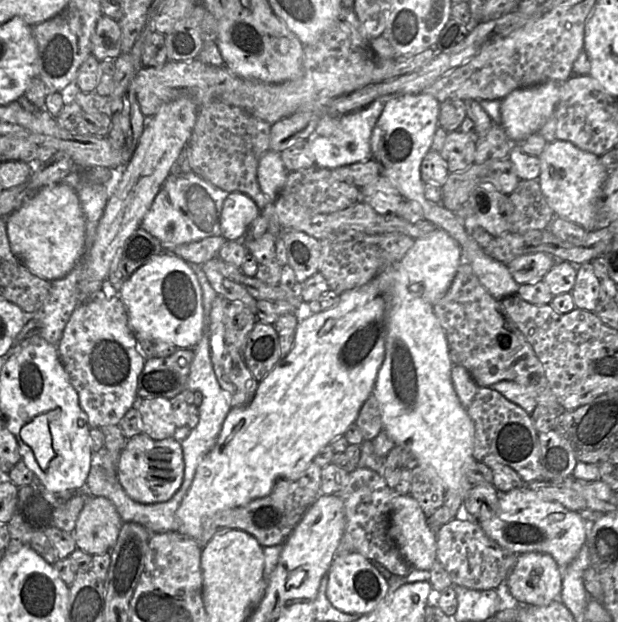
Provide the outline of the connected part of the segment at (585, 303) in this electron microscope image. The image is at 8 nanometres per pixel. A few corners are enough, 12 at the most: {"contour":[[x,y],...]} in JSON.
{"contour":[[591,262],[577,267],[577,308],[595,312],[600,282]]}

